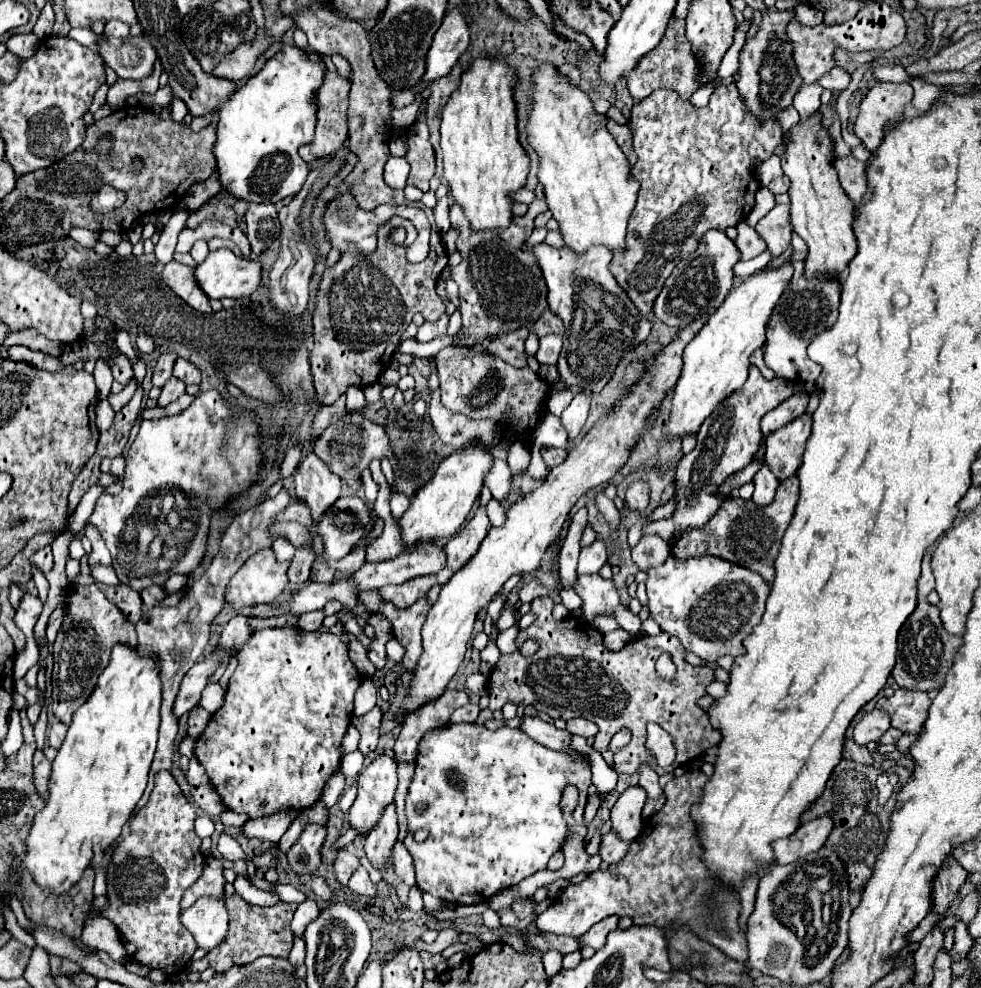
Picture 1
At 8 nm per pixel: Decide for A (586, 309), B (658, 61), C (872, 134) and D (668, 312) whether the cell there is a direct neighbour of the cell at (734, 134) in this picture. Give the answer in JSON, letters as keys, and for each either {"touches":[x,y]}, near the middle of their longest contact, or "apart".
{"A":{"touches":[623,289]},"B":{"touches":[669,89]},"C":"apart","D":{"touches":[679,262]}}

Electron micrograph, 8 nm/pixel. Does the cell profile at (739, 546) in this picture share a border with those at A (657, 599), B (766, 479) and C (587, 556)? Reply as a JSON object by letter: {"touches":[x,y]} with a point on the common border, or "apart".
{"A":{"touches":[725,560]},"B":{"touches":[756,503]},"C":"apart"}

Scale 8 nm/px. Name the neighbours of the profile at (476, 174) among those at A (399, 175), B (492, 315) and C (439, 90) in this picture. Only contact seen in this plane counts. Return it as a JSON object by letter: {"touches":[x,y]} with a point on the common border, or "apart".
{"A":"apart","B":{"touches":[468,222]},"C":{"touches":[445,106]}}

